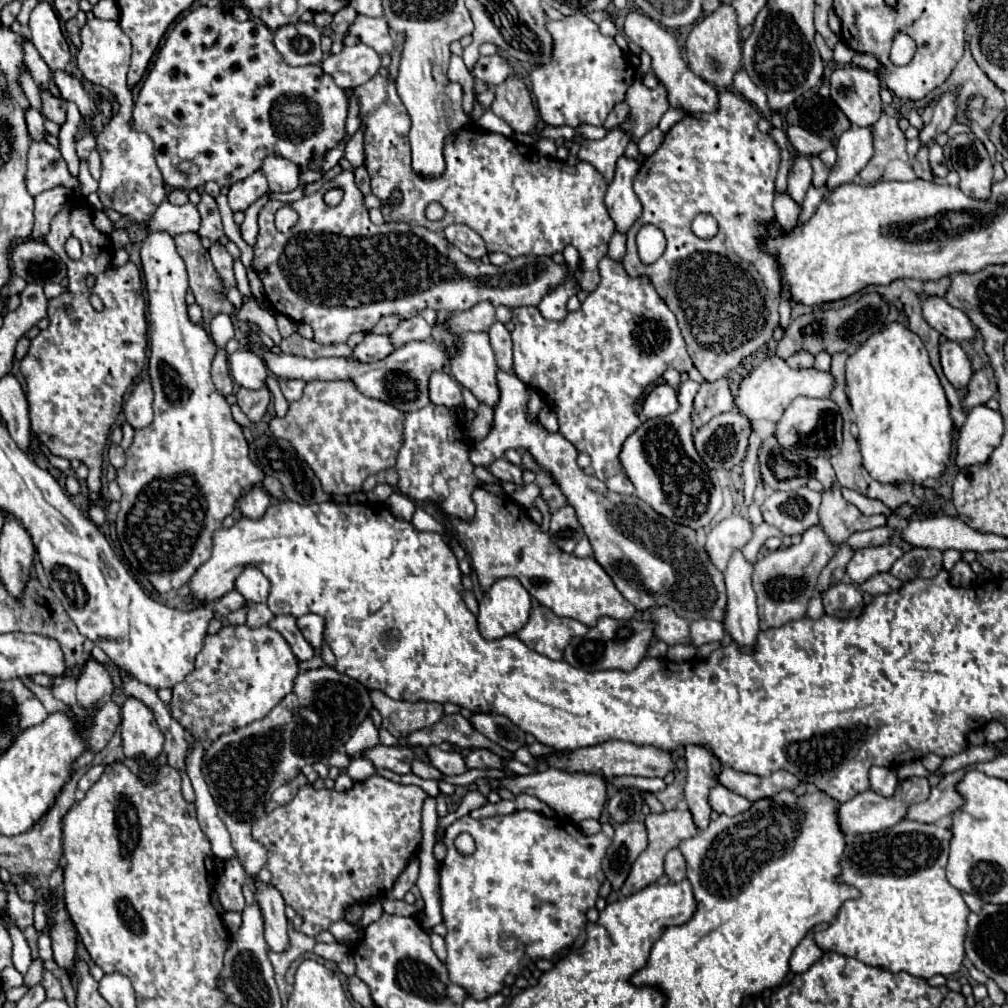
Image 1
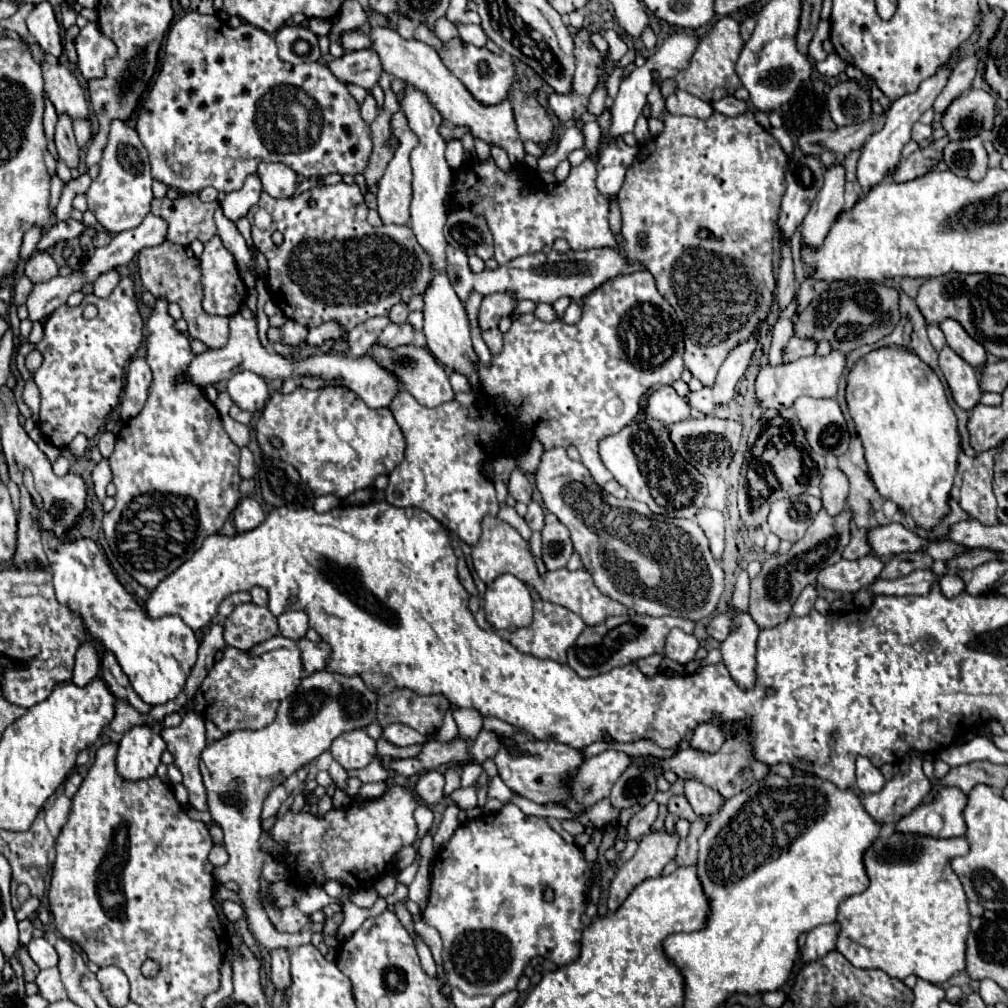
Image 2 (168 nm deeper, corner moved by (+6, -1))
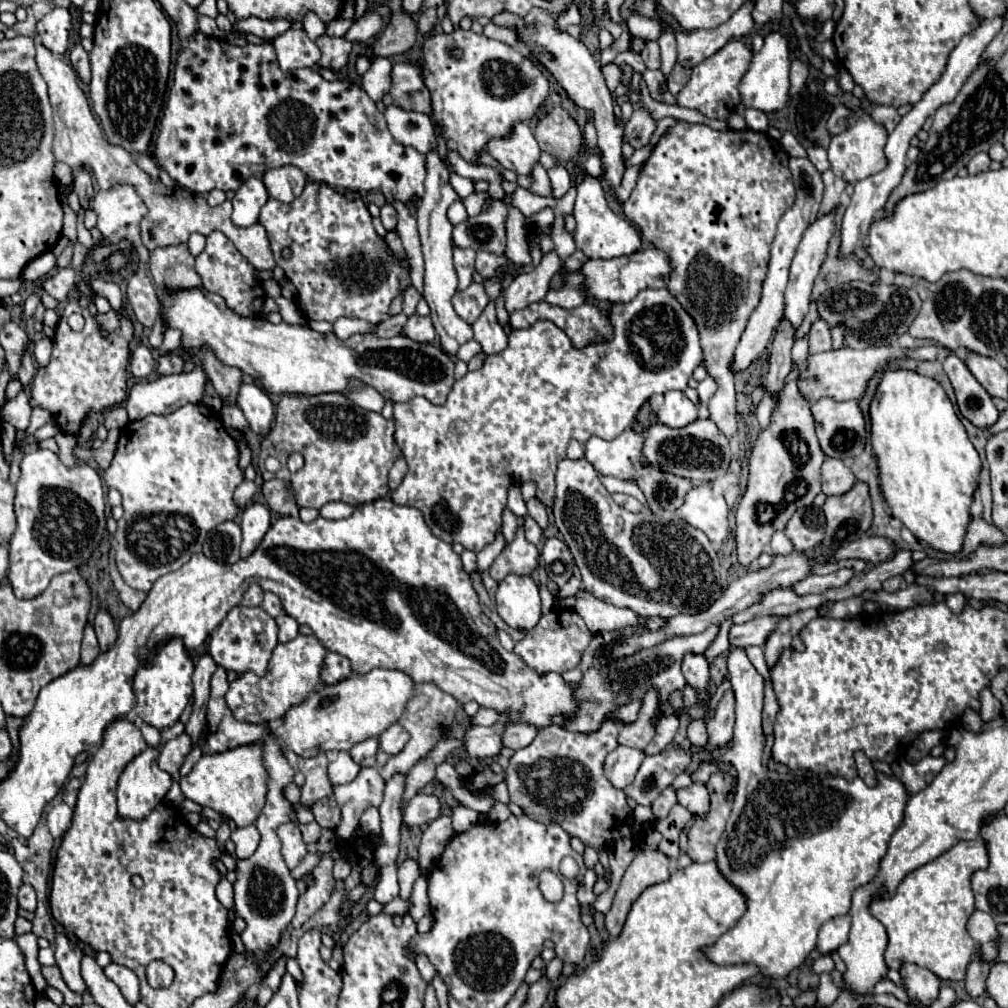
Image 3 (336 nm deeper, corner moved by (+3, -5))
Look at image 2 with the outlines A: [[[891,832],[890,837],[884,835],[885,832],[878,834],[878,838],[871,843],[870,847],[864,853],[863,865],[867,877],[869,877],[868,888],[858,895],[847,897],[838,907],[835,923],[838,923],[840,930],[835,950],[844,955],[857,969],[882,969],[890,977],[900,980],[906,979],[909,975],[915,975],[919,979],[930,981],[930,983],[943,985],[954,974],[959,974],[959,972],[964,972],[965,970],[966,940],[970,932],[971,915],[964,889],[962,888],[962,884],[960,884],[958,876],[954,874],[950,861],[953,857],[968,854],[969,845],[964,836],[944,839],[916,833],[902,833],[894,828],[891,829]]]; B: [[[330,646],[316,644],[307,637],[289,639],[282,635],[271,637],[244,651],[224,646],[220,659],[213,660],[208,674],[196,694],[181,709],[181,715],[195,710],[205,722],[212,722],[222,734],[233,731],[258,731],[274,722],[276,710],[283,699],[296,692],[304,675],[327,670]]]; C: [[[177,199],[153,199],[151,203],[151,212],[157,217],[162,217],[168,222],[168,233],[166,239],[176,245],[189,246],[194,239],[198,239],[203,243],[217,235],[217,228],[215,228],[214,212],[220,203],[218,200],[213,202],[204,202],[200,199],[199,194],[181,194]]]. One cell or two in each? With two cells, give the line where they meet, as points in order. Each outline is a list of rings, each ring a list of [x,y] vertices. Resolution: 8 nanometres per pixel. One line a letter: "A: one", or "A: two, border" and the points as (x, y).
A: one
B: two, border (297, 640), (296, 645), (299, 649), (304, 674)
C: one

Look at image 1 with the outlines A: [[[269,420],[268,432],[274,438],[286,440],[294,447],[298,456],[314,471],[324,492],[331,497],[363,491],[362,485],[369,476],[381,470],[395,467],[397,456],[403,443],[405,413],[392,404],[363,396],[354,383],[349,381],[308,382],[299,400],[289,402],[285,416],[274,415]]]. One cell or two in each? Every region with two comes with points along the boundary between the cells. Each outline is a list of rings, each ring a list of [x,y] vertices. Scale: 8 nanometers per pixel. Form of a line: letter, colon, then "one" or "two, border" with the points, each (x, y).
A: one

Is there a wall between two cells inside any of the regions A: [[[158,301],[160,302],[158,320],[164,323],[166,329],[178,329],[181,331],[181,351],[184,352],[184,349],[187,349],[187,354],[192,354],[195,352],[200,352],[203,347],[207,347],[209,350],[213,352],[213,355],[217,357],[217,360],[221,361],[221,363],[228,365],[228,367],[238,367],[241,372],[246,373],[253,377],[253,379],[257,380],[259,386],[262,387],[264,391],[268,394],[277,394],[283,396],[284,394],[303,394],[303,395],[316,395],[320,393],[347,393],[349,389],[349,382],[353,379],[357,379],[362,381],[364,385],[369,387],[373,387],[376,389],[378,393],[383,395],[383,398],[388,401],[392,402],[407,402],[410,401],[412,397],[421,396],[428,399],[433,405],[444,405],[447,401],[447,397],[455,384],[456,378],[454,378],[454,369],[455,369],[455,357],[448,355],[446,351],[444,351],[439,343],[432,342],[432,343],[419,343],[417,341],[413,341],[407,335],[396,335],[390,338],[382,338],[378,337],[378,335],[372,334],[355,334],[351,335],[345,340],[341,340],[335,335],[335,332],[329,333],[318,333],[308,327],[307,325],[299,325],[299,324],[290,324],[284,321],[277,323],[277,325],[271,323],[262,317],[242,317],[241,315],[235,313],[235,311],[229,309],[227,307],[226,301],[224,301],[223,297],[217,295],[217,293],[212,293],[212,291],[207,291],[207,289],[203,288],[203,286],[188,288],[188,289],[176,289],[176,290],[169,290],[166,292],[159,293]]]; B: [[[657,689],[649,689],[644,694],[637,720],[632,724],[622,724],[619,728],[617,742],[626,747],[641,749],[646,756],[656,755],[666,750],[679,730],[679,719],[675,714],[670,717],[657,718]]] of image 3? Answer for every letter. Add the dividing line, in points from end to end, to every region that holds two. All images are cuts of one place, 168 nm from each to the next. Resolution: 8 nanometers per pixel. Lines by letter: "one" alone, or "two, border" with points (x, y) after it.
A: one
B: two, border (658, 718), (654, 725), (655, 734), (643, 750)

